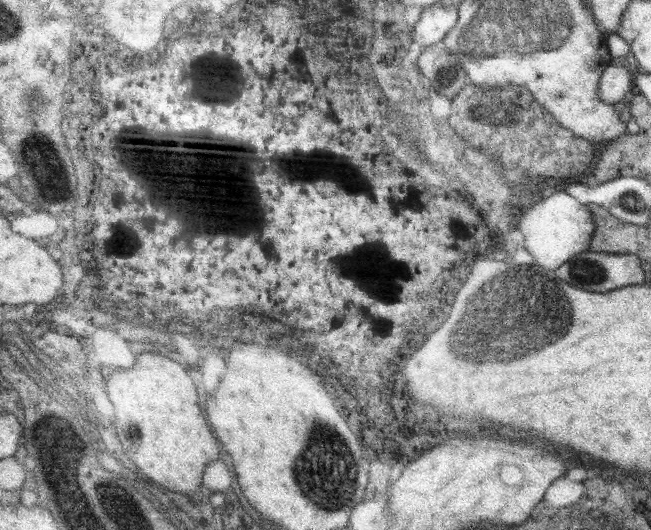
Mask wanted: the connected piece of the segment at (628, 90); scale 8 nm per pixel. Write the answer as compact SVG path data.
M611 62L607 68L604 68L599 84L597 84L597 97L603 103L614 105L623 99L629 97L633 92L631 86L629 71L621 63Z

